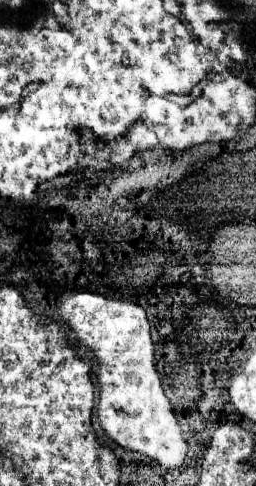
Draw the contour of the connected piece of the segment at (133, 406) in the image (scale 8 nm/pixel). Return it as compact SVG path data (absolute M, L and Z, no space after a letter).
M80 292L62 300L58 312L62 322L70 324L72 334L76 334L72 338L86 344L102 364L102 370L98 372L98 418L108 438L126 450L146 454L166 470L180 468L186 460L188 444L154 368L154 344L150 340L150 322L144 308L128 300Z

